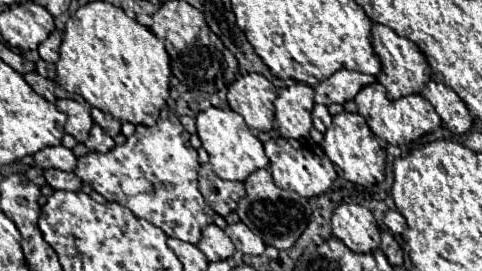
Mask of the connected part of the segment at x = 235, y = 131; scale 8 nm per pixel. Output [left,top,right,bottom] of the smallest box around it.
[197,107,269,181]

